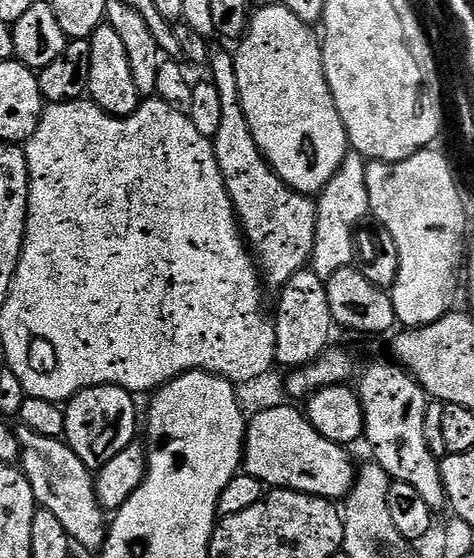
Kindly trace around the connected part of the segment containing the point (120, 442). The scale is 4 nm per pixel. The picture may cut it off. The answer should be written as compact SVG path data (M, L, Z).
M102 384L86 388L71 397L65 404L65 430L63 436L65 443L77 454L77 458L90 470L98 470L109 462L109 458L117 458L121 450L125 450L136 439L135 436L135 400L132 393L126 392L124 388L118 388L112 384Z

